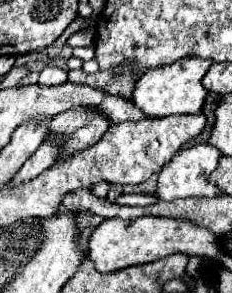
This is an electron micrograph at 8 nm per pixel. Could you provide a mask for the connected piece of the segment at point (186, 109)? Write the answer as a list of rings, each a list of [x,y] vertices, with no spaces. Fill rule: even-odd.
[[[180,59],[180,63],[152,69],[142,79],[138,79],[132,93],[132,101],[136,107],[144,111],[144,115],[150,115],[150,117],[200,113],[208,93],[202,85],[202,79],[210,69],[210,65],[212,65],[212,59]]]

